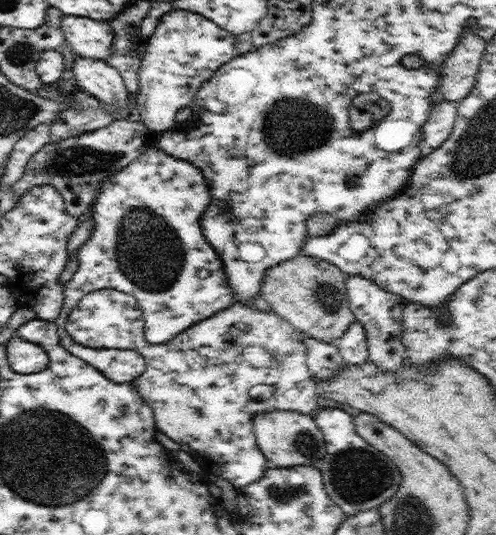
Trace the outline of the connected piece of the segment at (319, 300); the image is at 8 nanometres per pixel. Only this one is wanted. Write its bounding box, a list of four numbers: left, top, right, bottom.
[260,253,356,344]

